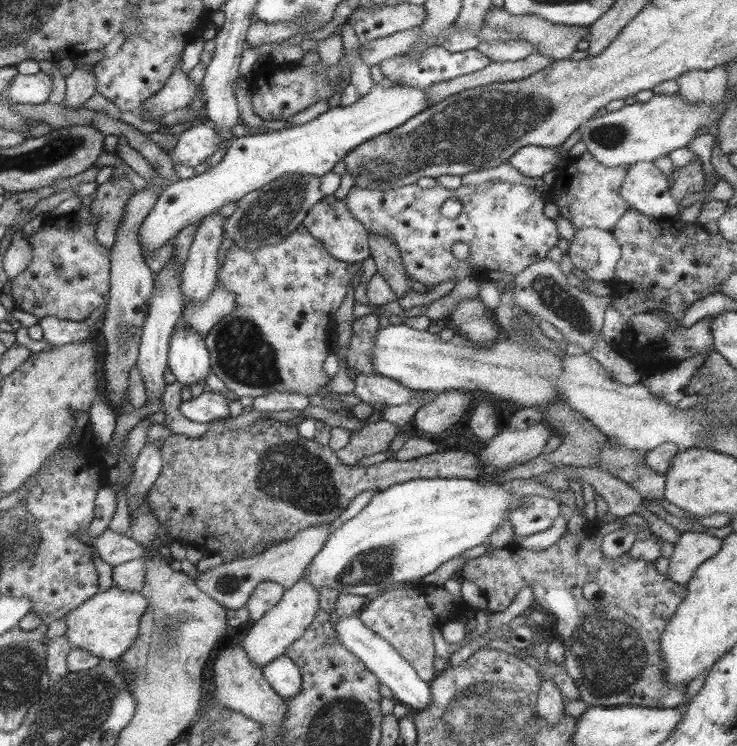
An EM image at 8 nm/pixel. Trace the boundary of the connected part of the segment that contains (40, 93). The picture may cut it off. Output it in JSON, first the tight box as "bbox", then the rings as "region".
{"bbox":[5,71,52,104],"region":[[[39,71],[35,74],[16,74],[5,89],[11,100],[18,104],[42,104],[48,101],[52,76]]]}

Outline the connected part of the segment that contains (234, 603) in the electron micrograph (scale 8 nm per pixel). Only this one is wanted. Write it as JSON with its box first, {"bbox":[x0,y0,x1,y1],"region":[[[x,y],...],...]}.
{"bbox":[195,524,330,611],"region":[[[324,524],[320,528],[306,528],[291,539],[272,545],[256,556],[237,558],[232,562],[212,567],[205,573],[199,572],[195,583],[228,611],[242,609],[254,587],[263,580],[270,579],[272,582],[282,584],[285,590],[296,584],[311,560],[323,550],[324,543],[327,542],[330,534],[328,529],[330,529],[330,524]]]}

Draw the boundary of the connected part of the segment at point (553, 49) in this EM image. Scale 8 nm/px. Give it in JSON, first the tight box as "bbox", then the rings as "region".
{"bbox":[484,7,589,61],"region":[[[504,7],[488,9],[484,20],[485,24],[489,24],[490,27],[502,27],[502,29],[510,31],[512,35],[520,35],[523,40],[534,45],[534,49],[542,56],[551,56],[555,61],[570,59],[577,51],[578,43],[586,40],[589,36],[589,28],[552,24],[552,21],[538,15],[515,15]]]}

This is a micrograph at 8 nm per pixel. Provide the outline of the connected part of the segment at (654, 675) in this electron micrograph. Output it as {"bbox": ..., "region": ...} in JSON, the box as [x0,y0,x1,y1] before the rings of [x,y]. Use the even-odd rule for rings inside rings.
{"bbox":[458,528,693,709],"region":[[[585,528],[585,534],[586,534],[586,537],[584,537],[582,539],[582,538],[580,538],[580,536],[576,535],[576,532],[564,533],[561,536],[561,539],[556,544],[551,545],[549,548],[547,548],[545,550],[540,550],[540,551],[528,550],[521,546],[519,546],[519,548],[516,551],[514,551],[514,550],[510,551],[506,547],[498,548],[498,550],[486,551],[481,556],[473,558],[472,560],[465,561],[465,565],[461,568],[461,571],[458,575],[458,577],[460,580],[464,580],[464,579],[471,580],[472,582],[474,582],[474,584],[476,584],[476,586],[478,586],[478,588],[480,588],[480,590],[486,600],[487,608],[491,612],[502,612],[503,610],[506,610],[514,602],[516,595],[521,591],[521,589],[524,589],[525,587],[529,586],[529,588],[532,589],[533,597],[534,597],[534,603],[532,604],[532,606],[536,606],[537,609],[539,609],[543,612],[552,612],[552,616],[554,616],[554,618],[556,618],[556,630],[557,630],[558,634],[560,635],[560,638],[561,638],[560,640],[561,640],[562,644],[565,646],[565,652],[566,652],[565,653],[566,660],[564,661],[562,666],[576,680],[576,683],[578,683],[578,685],[579,685],[580,699],[582,699],[582,700],[584,700],[584,702],[588,703],[589,706],[592,706],[592,707],[622,707],[622,706],[628,706],[628,705],[638,705],[639,707],[646,707],[646,708],[675,708],[676,709],[677,707],[680,707],[681,704],[688,705],[691,702],[691,700],[693,700],[693,697],[687,695],[687,684],[678,683],[677,685],[672,686],[665,679],[665,678],[667,678],[667,674],[665,673],[665,672],[667,672],[667,670],[665,669],[665,665],[663,663],[662,644],[661,644],[663,632],[665,630],[667,630],[668,623],[670,623],[672,618],[674,618],[674,615],[676,614],[676,611],[678,610],[680,603],[683,602],[683,600],[686,598],[686,595],[688,594],[686,586],[679,585],[679,584],[676,584],[675,582],[666,580],[666,578],[664,578],[664,576],[660,576],[660,574],[658,574],[658,570],[656,570],[656,568],[654,568],[654,563],[652,563],[651,561],[644,560],[644,559],[636,559],[635,557],[631,557],[629,552],[621,554],[617,559],[609,559],[608,557],[605,557],[605,554],[602,552],[602,549],[601,549],[603,536],[595,535],[587,528]],[[592,582],[596,582],[596,584],[599,584],[601,590],[602,590],[603,598],[600,599],[599,602],[596,602],[596,600],[588,600],[588,596],[584,596],[584,588],[588,588],[588,584],[592,584]]]}

